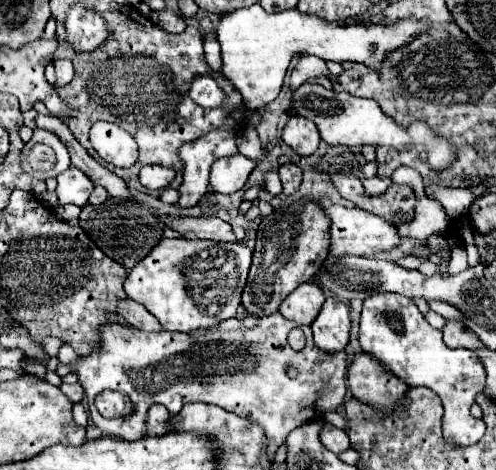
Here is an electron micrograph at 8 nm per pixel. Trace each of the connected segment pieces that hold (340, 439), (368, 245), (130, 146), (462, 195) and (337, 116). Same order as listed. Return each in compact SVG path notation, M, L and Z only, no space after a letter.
M324 423L324 425L322 425L320 441L322 441L322 445L324 445L328 451L332 451L332 453L342 453L342 451L346 451L346 449L350 447L348 435L346 435L342 429L338 429L338 427L330 425L330 423Z
M332 205L328 209L328 215L332 219L330 225L330 255L342 257L342 255L372 255L380 251L390 251L400 243L400 237L396 233L396 227L390 225L386 219L376 217L368 211L362 211L358 207L342 207Z
M94 123L90 129L90 139L102 159L114 163L116 167L132 167L138 157L138 145L132 135L114 123Z
M430 185L424 189L426 197L440 201L440 205L446 209L448 217L458 217L466 213L474 201L470 189L450 189L444 185Z
M302 83L296 91L290 95L290 103L296 115L312 119L320 131L320 137L328 145L346 145L352 149L372 145L372 147L408 147L408 145L424 145L428 151L428 163L432 169L444 169L448 163L452 163L454 149L448 145L448 141L440 139L432 129L428 129L426 123L412 123L408 129L394 123L394 119L388 119L378 103L374 99L360 99L348 93L336 93L330 89L324 89L320 83Z

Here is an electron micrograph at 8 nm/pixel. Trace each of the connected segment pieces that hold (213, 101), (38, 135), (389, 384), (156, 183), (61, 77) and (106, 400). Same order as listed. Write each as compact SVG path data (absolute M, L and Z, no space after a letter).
M196 77L190 87L192 99L206 99L206 107L218 107L224 101L224 91L212 77Z
M34 129L32 139L22 149L22 167L28 175L50 179L70 167L70 155L58 135L44 129Z
M358 353L348 367L348 383L350 391L356 399L380 405L380 407L396 407L404 397L408 385L398 379L372 355Z
M148 165L140 171L140 183L146 189L164 189L172 181L172 169L164 169L160 165Z
M56 59L54 67L56 67L56 77L58 77L56 87L62 87L62 85L66 85L66 83L72 81L72 77L74 77L74 65L68 63L68 59Z
M106 391L96 397L96 407L102 417L122 417L132 413L132 403L122 391Z

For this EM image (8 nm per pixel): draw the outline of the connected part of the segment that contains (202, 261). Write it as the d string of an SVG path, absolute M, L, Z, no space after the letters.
M162 239L152 255L128 273L124 291L128 299L144 305L166 331L208 329L236 315L250 263L252 251L246 243Z

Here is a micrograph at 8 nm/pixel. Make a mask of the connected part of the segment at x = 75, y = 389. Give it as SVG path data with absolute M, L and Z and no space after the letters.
M62 383L62 393L64 395L68 395L68 399L72 401L72 403L80 403L82 401L82 397L84 397L84 389L82 389L82 385L80 383L72 383L72 385L68 385L68 383Z

